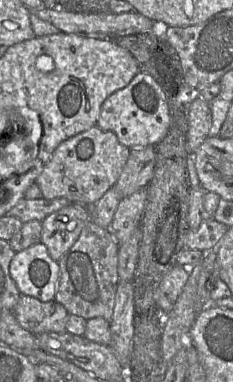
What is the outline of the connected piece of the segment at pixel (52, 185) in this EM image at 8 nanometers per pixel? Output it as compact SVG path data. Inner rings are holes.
M93 126L61 142L35 183L44 199L65 198L72 204L92 207L115 185L129 153L130 149L119 143L115 133Z

